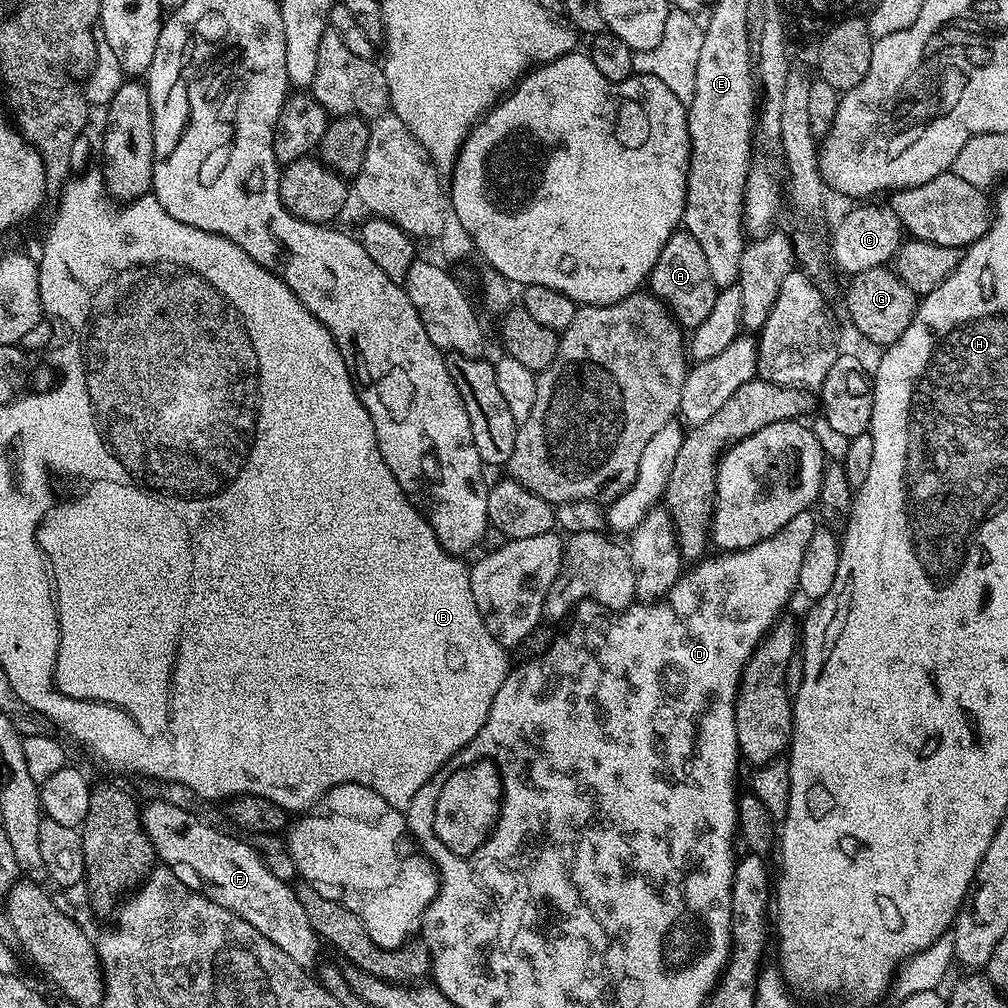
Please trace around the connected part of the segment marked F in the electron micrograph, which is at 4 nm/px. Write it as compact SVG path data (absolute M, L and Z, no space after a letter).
M152 798L148 805L143 805L140 820L159 863L186 882L186 886L203 892L218 902L218 906L226 906L226 910L250 922L258 934L270 938L270 942L274 942L282 954L294 958L298 966L315 969L321 959L322 941L314 926L310 926L310 918L306 918L306 910L302 910L302 902L298 902L295 887L289 881L274 878L264 864L264 856L249 845L247 839L236 834L227 836L198 816L195 811L179 809L159 798Z

